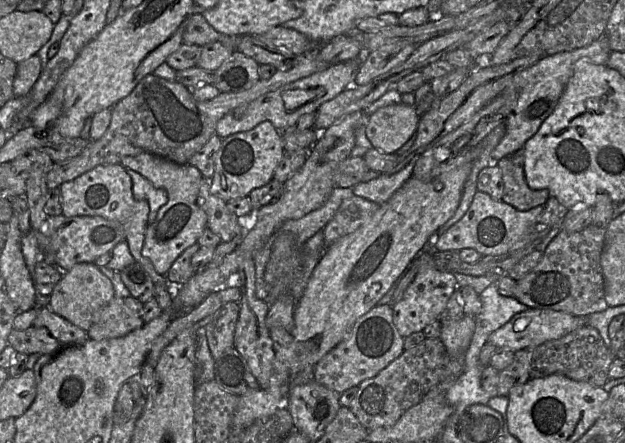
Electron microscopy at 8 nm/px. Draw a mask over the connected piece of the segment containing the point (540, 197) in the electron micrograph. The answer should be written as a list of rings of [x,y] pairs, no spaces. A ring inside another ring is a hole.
[[[523,148],[500,159],[496,164],[503,181],[501,201],[519,211],[544,206],[550,194],[547,189],[533,190],[525,180]]]

